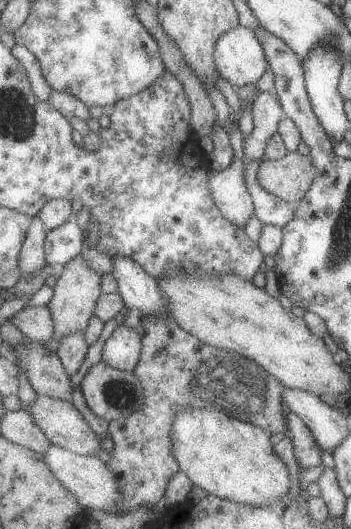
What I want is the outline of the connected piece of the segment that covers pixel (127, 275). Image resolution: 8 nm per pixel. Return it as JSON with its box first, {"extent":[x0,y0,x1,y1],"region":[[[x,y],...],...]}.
{"extent":[114,255,171,316],"region":[[[117,255],[114,259],[120,293],[129,308],[140,308],[148,315],[171,316],[170,307],[165,304],[158,280],[151,276],[141,264],[130,256]]]}

